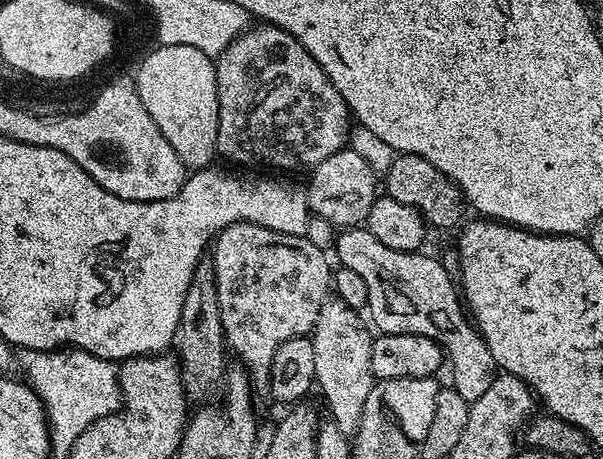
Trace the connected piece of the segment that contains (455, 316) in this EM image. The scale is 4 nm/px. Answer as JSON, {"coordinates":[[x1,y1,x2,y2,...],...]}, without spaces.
{"coordinates":[[349,227,340,233,342,234,337,239,339,263,344,269,358,272,363,283,367,284,366,310,371,317,370,324,375,329,377,327,380,334,422,335,439,342,447,356,448,365,451,365,451,387,465,401,472,403,479,399,491,387,499,370,486,341,477,332,476,326,470,323,454,276,452,279,439,260,425,255,423,251,401,252,385,246,366,227]]}

